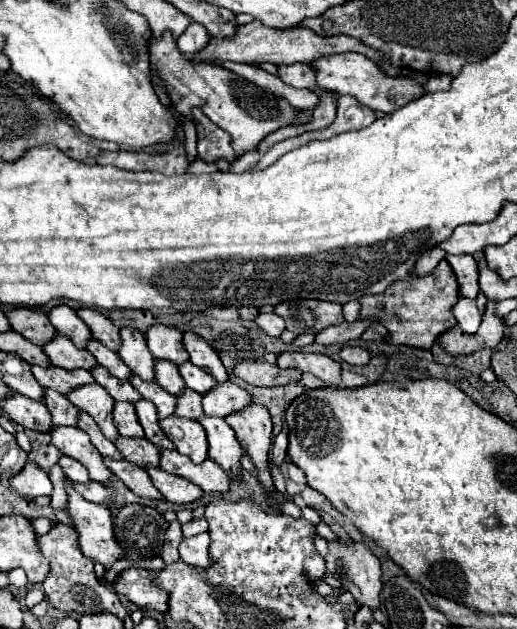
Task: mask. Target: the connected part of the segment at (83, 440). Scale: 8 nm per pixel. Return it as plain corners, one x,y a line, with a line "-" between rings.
54,427
50,431
52,443
62,451
62,455
68,455
76,461
80,461
86,469
92,481
108,483
114,479
112,471
104,465
98,451
94,451
94,445
90,443
90,437
78,429
78,427

